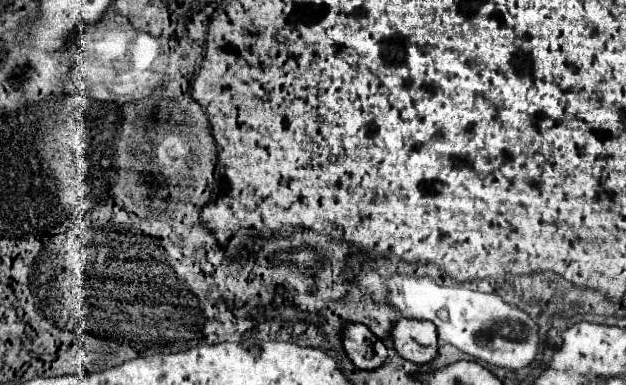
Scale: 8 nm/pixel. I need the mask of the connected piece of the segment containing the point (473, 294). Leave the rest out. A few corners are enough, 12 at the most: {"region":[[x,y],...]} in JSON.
{"region":[[396,275],[390,305],[490,365],[524,369],[536,321],[496,293]]}

